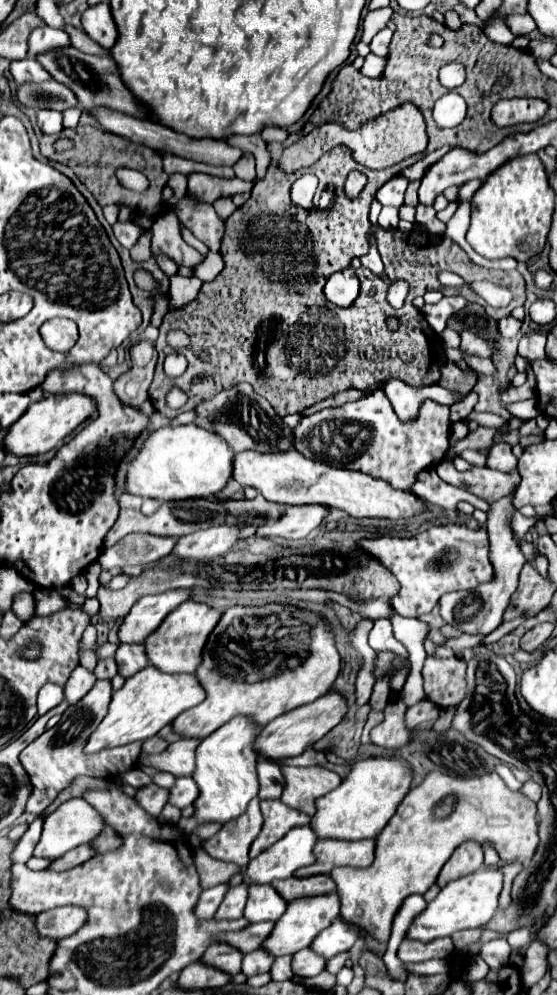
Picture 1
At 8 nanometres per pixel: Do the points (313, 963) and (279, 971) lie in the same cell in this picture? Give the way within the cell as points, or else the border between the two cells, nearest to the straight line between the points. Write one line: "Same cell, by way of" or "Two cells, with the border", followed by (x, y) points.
Two cells, with the border (293, 956), (291, 966), (292, 971), (295, 974)

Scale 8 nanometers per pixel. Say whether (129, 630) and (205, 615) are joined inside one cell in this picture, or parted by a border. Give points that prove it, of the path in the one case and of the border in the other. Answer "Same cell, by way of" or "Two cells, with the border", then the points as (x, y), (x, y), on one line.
Two cells, with the border (144, 644), (148, 635), (151, 635), (176, 607), (194, 598)

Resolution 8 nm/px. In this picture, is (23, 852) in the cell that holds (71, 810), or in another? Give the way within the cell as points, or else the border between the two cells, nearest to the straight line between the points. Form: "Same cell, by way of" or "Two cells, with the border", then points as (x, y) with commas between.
Two cells, with the border (33, 856), (34, 849), (36, 848), (38, 841), (40, 841), (44, 824), (44, 818)

